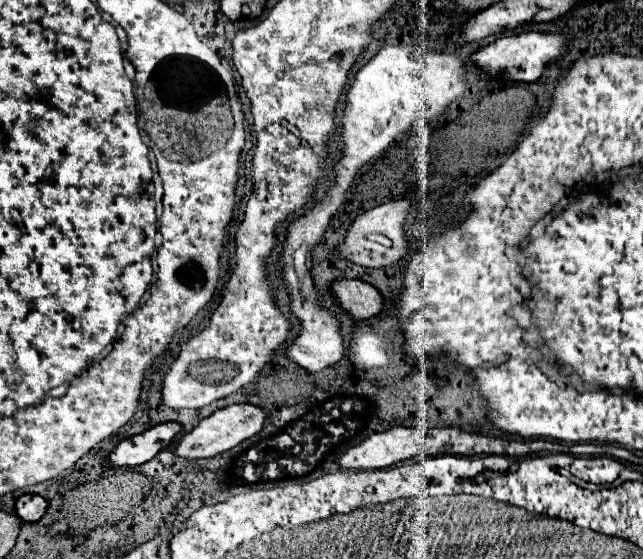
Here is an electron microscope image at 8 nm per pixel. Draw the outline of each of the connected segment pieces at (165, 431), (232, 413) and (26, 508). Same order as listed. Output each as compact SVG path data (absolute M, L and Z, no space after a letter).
M162 423L156 427L150 427L144 433L138 433L134 437L128 437L124 441L120 441L114 451L106 457L106 467L114 469L114 467L136 467L142 465L146 461L150 461L158 451L162 451L164 447L168 447L174 437L180 433L180 425L178 423Z
M250 403L230 405L224 409L218 409L210 417L202 419L190 433L182 435L180 441L174 443L172 453L176 457L182 457L182 459L208 459L208 457L220 455L220 453L236 447L244 439L250 439L256 433L260 433L260 429L264 427L264 419L266 419L266 413L260 407L250 405Z
M22 495L16 501L14 507L16 507L16 515L20 517L20 521L36 523L46 513L48 501L44 497L40 497L40 495Z

